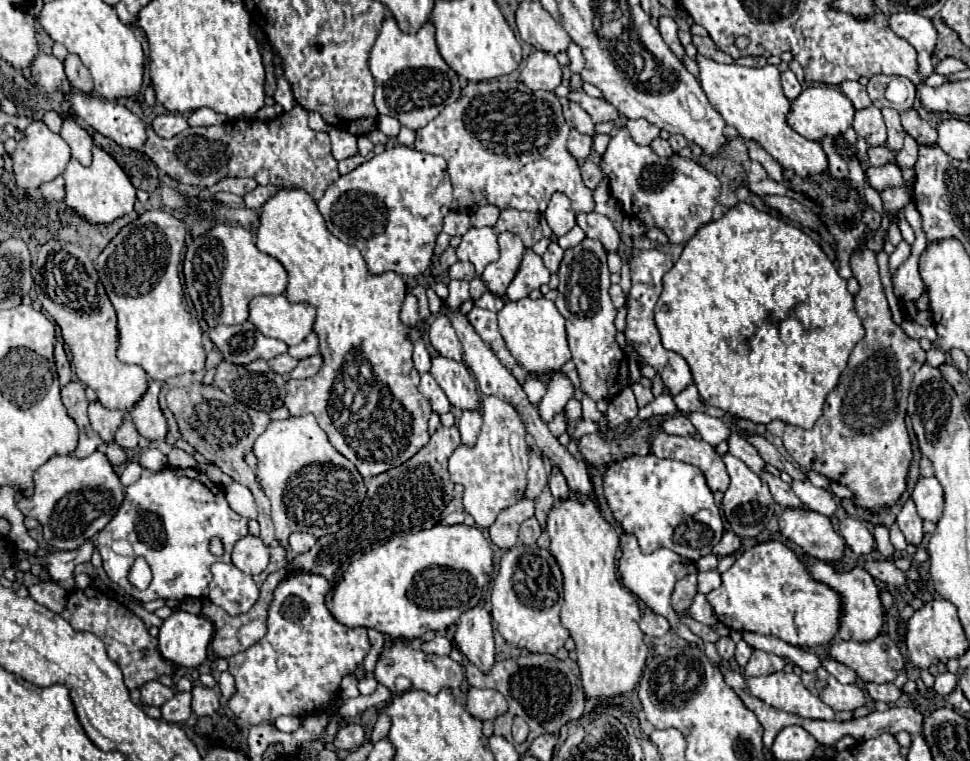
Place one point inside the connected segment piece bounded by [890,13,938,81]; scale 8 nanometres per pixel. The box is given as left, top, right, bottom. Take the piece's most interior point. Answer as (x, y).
(918, 31)

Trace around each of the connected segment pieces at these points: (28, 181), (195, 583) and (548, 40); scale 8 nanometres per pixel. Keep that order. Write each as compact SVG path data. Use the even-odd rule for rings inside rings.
M32 121L24 129L24 135L12 153L12 163L16 185L20 189L38 189L40 185L50 183L52 179L64 173L64 167L70 163L70 147L60 135L52 133L42 121Z
M164 467L160 471L144 469L140 479L126 487L124 503L98 533L96 549L102 555L104 571L120 589L140 603L154 599L184 601L188 597L206 599L212 581L210 565L214 561L230 561L232 545L248 535L246 519L234 513L224 497L224 491L214 485L198 469ZM218 537L224 545L224 555L210 553L210 541ZM136 557L146 557L152 569L152 583L146 591L134 589L128 583L128 571Z
M520 1L516 9L516 25L522 41L540 51L560 53L566 51L572 41L540 1Z

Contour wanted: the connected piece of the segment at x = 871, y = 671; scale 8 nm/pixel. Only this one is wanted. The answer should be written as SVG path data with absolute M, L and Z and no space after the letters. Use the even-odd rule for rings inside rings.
M878 635L868 643L836 639L830 647L830 657L852 667L864 683L892 683L904 671L904 657L886 635Z

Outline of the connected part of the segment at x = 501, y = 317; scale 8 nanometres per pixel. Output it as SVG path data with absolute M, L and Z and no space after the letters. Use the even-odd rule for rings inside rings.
M524 297L520 301L504 303L502 311L498 311L498 327L512 357L532 375L558 371L570 359L564 317L560 315L560 311L556 311L554 301L546 297Z

